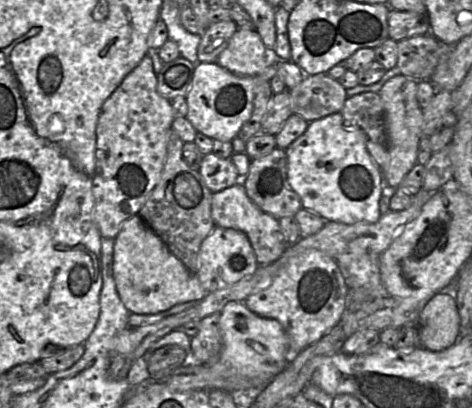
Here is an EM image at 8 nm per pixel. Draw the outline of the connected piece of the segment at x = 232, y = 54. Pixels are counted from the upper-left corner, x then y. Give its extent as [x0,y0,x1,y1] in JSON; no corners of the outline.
[216,28,277,76]

